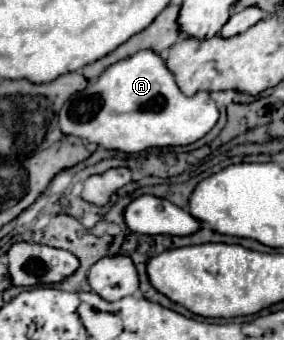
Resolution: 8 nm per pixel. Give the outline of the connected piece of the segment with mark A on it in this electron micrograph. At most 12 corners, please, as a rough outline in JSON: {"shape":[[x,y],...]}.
{"shape":[[162,55],[110,65],[60,111],[106,149],[194,143],[220,111]]}

